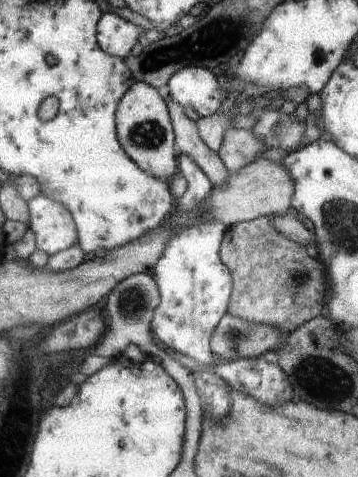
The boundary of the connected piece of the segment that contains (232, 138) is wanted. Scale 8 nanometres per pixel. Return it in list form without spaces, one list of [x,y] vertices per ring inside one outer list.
[[[230,127],[224,133],[224,139],[217,154],[229,171],[236,173],[248,163],[260,158],[260,153],[266,150],[266,145],[252,131]]]

